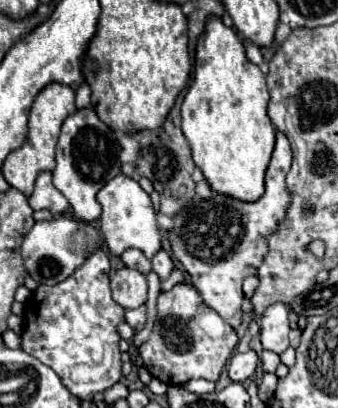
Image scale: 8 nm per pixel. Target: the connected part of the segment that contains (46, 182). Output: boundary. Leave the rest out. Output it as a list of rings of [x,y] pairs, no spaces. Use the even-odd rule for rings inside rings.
[[[41,172],[35,182],[35,190],[29,198],[29,204],[33,210],[47,208],[51,214],[65,214],[69,210],[67,198],[53,186],[51,172]]]

